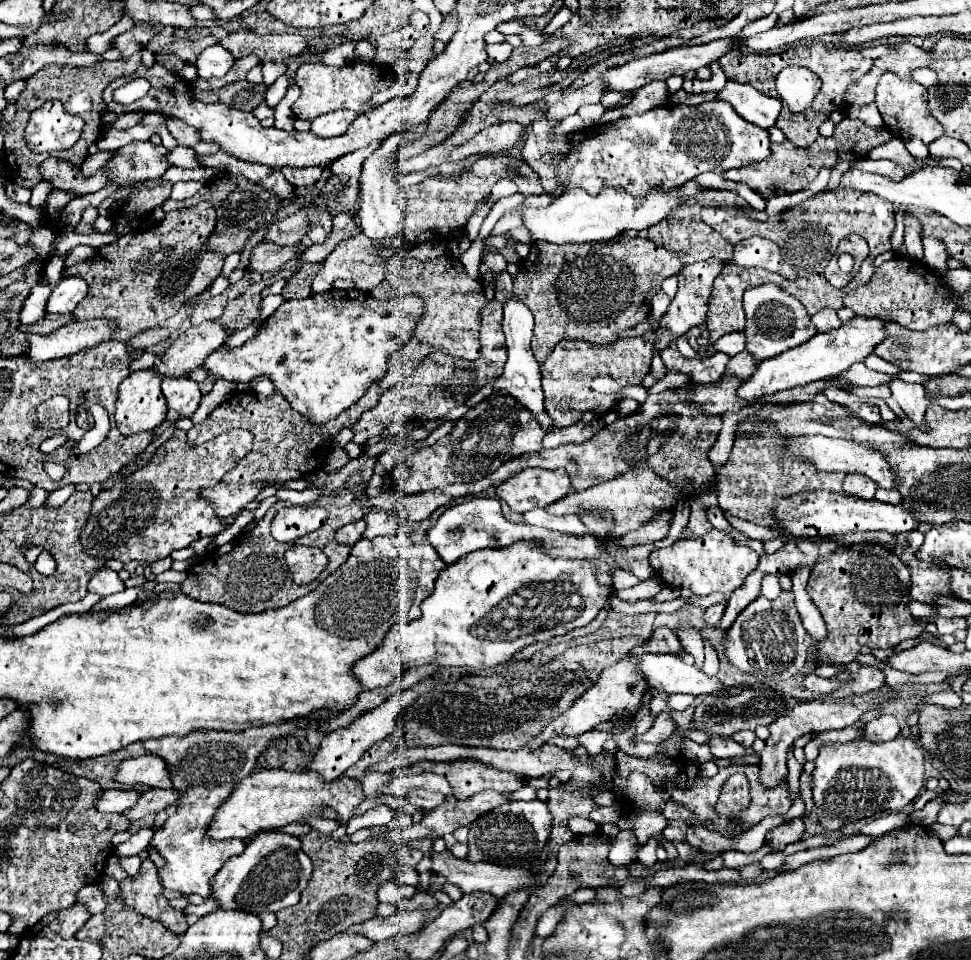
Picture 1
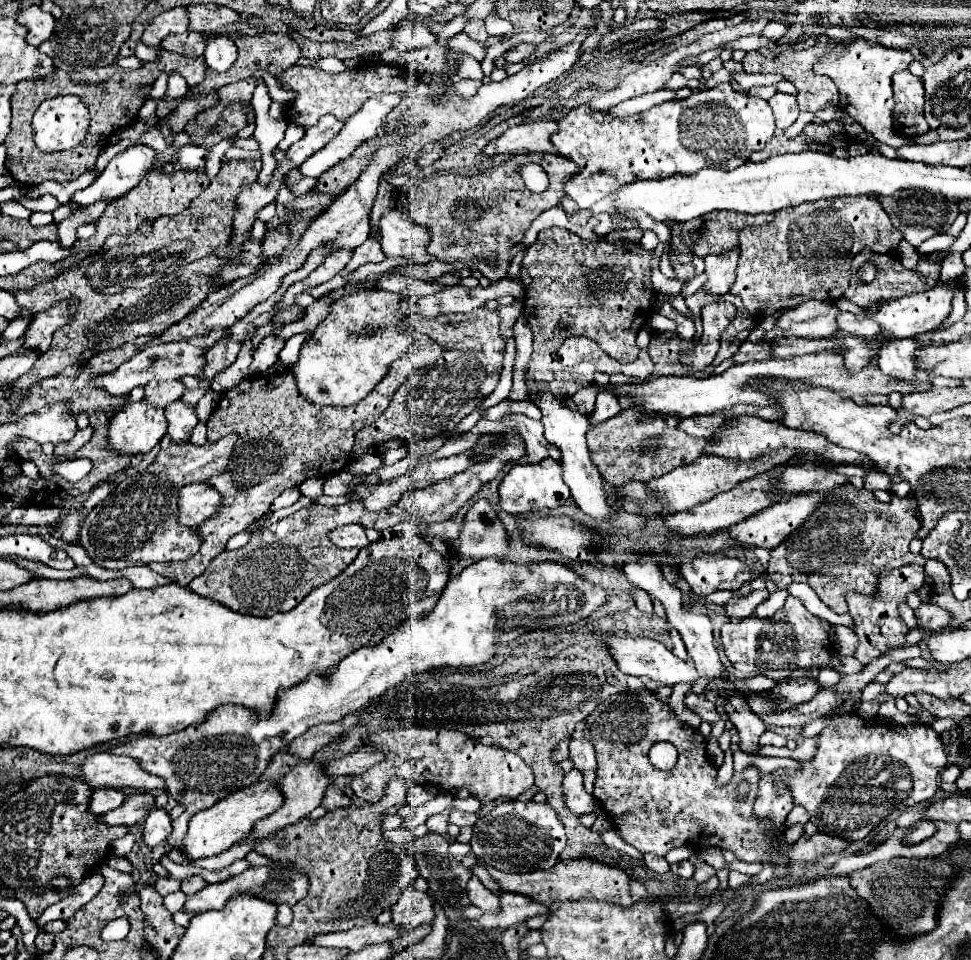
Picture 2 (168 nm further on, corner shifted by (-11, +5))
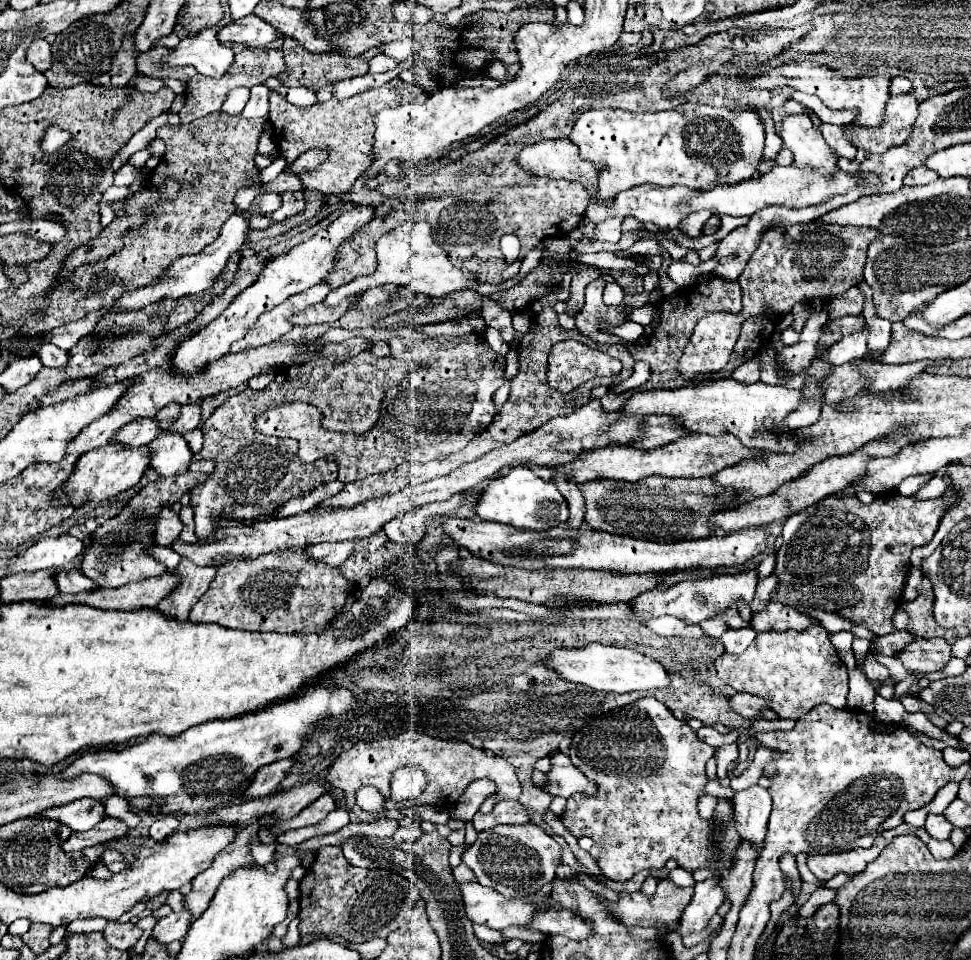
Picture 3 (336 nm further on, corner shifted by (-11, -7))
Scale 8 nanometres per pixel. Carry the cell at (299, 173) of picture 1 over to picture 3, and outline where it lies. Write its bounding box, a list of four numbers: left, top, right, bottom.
[265,192,305,222]

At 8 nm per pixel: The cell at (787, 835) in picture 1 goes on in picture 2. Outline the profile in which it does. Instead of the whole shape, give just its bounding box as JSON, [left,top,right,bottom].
[583,690,847,862]

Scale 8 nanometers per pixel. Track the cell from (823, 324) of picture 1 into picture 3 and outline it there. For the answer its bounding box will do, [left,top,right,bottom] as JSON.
[857,280,891,352]

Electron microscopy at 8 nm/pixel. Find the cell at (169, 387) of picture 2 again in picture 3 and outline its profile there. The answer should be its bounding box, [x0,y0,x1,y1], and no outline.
[113,418,159,448]

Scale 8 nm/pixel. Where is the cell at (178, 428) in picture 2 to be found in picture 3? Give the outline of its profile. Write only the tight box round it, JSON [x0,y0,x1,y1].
[149,432,191,476]

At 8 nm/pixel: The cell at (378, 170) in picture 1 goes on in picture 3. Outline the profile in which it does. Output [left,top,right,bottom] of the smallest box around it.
[325,222,481,304]

